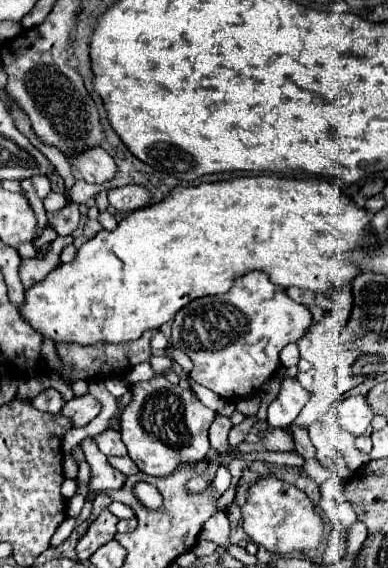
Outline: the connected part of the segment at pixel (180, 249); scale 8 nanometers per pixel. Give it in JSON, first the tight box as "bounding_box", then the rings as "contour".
{"bounding_box":[20,175,370,345],"contour":[[[254,175],[254,177],[234,177],[230,181],[216,181],[216,183],[202,183],[196,187],[174,187],[166,199],[160,203],[146,205],[142,209],[132,211],[126,219],[118,223],[114,231],[102,229],[94,239],[86,241],[78,251],[72,263],[60,263],[54,267],[42,281],[36,285],[28,287],[24,291],[24,303],[20,305],[20,317],[34,327],[42,337],[52,339],[54,343],[80,343],[80,345],[94,345],[94,343],[124,343],[124,341],[134,341],[142,337],[142,333],[150,329],[160,329],[164,323],[174,319],[174,315],[188,305],[190,301],[206,295],[224,295],[234,279],[250,269],[260,269],[268,273],[270,281],[282,287],[302,287],[310,289],[316,293],[326,293],[330,289],[338,289],[346,283],[350,283],[360,271],[350,263],[348,253],[354,251],[356,247],[362,247],[370,241],[368,237],[368,225],[370,225],[370,215],[364,209],[358,209],[334,183],[320,181],[320,179],[292,179],[292,177],[270,177],[270,175]]]}

